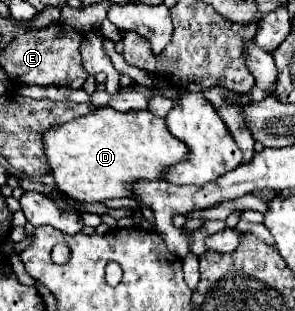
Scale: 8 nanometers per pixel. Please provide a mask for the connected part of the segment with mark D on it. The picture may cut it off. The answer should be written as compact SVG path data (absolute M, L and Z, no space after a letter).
M112 106L52 126L42 136L50 174L60 192L80 202L104 202L108 198L128 198L128 184L134 180L162 180L168 166L186 158L188 148L174 138L164 118L140 112L118 112Z

